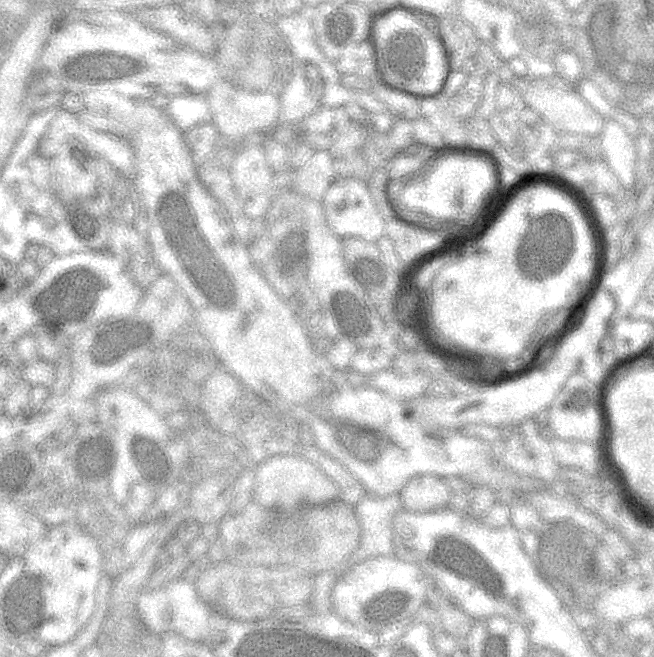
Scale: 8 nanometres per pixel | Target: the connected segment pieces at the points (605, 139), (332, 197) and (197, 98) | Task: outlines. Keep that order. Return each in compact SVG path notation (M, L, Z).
M605 119L601 133L602 159L625 189L633 189L636 150L634 138L615 120Z
M351 177L332 183L321 203L327 223L337 237L360 236L376 242L384 234L385 220L378 212L364 180Z
M207 93L179 96L153 95L147 100L155 108L164 111L183 133L197 124L212 122Z

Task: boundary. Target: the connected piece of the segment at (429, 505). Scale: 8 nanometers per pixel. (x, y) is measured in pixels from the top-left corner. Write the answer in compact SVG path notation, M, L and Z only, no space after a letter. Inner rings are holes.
M417 475L399 492L404 509L415 513L447 507L450 494L443 479L436 475Z

